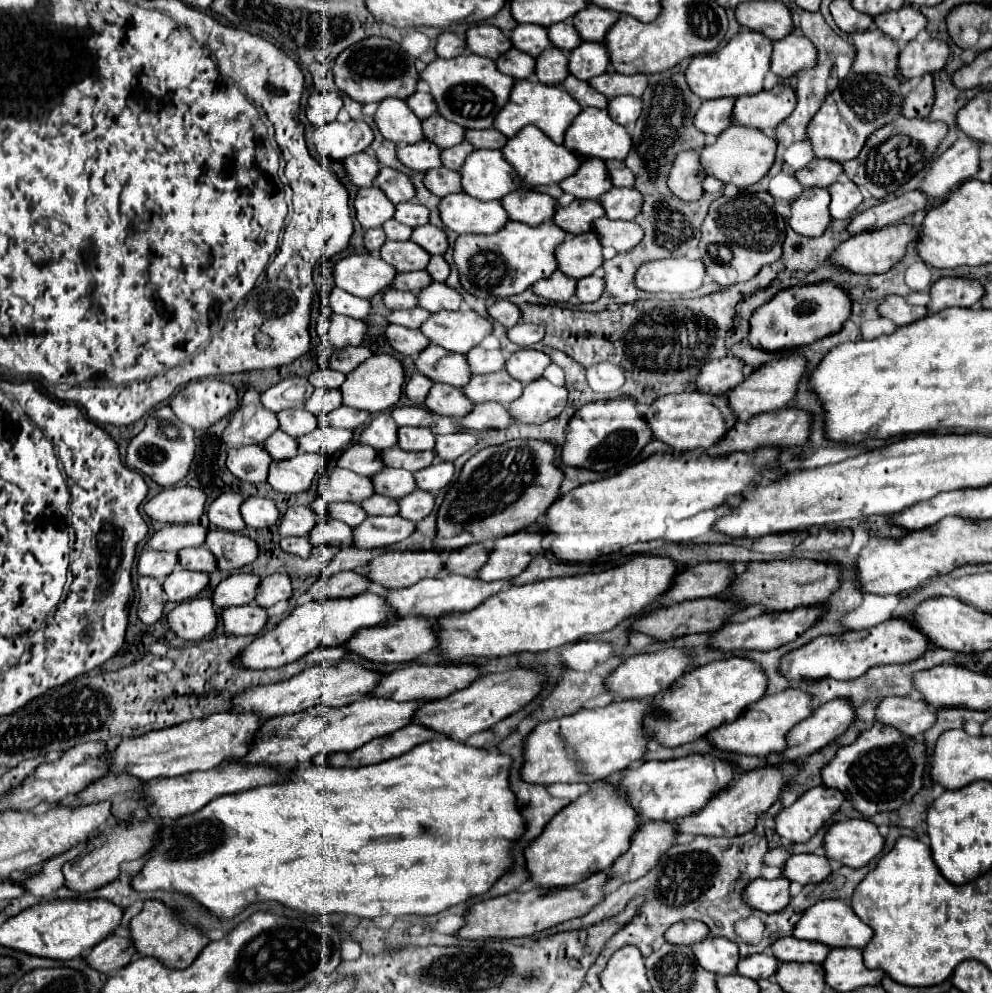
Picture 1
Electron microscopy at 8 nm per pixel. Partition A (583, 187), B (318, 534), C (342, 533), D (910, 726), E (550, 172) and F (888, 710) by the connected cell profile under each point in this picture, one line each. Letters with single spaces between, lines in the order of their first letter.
A
B C
D F
E

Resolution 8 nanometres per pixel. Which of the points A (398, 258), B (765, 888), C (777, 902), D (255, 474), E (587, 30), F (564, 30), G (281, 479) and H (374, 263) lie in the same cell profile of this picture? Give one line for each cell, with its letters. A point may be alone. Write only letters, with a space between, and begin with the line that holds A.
A
B C
D
E
F
G
H

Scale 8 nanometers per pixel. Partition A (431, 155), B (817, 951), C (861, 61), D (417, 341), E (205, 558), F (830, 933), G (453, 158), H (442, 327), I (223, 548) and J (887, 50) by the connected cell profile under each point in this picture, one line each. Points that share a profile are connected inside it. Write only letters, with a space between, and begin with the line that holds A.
A
B
C J
D
E
F
G
H
I

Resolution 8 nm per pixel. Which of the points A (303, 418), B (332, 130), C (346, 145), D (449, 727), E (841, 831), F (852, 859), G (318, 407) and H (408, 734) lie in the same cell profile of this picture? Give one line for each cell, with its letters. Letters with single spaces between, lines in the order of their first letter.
A
B C
D
E F
G
H

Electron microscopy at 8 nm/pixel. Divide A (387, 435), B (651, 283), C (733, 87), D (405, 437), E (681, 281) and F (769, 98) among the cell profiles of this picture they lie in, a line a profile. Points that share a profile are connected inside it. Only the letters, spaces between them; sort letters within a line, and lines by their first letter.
A
B E
C
D
F

